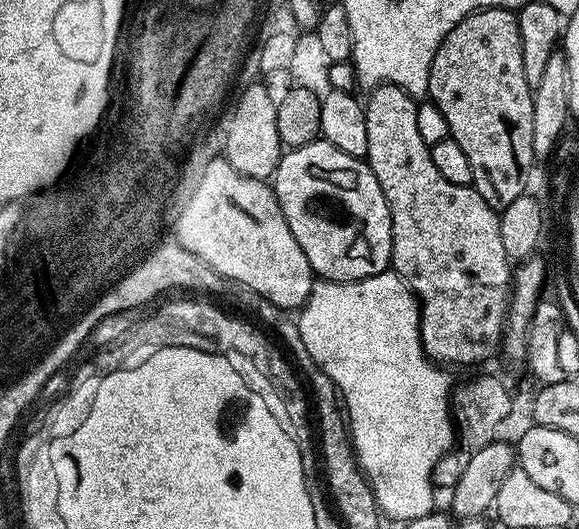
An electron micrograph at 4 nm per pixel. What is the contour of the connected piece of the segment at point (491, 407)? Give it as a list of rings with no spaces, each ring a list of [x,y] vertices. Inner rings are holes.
[[[482,374],[461,385],[459,383],[453,389],[453,393],[450,397],[453,423],[459,441],[461,438],[469,448],[460,451],[459,449],[453,450],[438,462],[438,466],[432,471],[432,481],[435,487],[450,490],[457,484],[459,478],[462,478],[462,473],[466,468],[466,462],[471,456],[470,450],[475,450],[484,444],[491,443],[497,424],[510,412],[512,397],[511,390],[509,391],[507,386],[498,377],[490,374]]]

